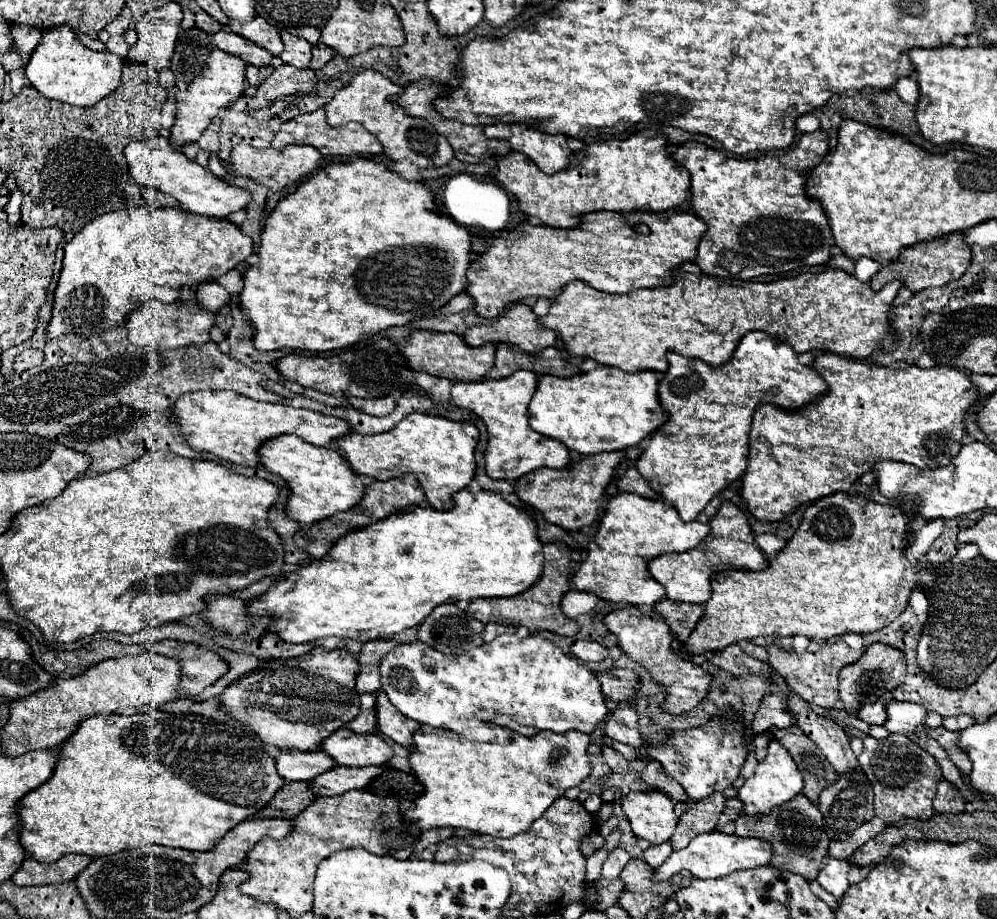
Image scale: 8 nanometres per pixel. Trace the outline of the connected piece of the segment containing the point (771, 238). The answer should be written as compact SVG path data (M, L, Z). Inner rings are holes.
M823 130L803 134L797 148L786 154L764 155L756 159L727 158L723 152L707 148L699 142L681 144L673 154L673 160L689 170L691 204L695 214L707 224L707 232L699 242L699 254L695 258L695 264L703 270L703 274L751 280L761 274L785 274L805 266L827 264L835 240L831 236L831 228L827 224L823 208L817 202L809 200L805 194L805 180L809 172L825 158L827 150L827 134Z

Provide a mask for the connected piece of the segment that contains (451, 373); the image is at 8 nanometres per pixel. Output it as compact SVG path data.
M413 330L407 346L403 348L405 358L409 360L409 368L417 372L429 372L439 378L449 378L455 382L473 382L487 376L493 368L495 360L495 344L487 342L483 346L467 346L467 342L453 332L431 332L431 330Z

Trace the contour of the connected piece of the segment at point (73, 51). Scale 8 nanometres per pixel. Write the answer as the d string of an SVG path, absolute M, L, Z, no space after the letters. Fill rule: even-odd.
M69 24L55 26L43 32L41 44L33 50L25 74L29 82L47 98L63 100L75 106L93 106L121 84L125 58L111 52L93 52L81 44L77 32Z

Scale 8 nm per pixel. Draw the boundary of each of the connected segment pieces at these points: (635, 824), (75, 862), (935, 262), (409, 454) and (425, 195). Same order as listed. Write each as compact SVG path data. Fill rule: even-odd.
M659 790L629 792L623 798L623 812L631 822L633 834L651 844L667 842L679 820L675 802Z
M67 854L57 862L45 864L33 858L25 858L21 868L11 878L17 886L39 886L39 884L61 884L73 880L91 862L85 854Z
M953 232L949 236L933 238L933 240L927 240L927 242L921 242L921 244L915 244L915 246L901 250L899 260L885 264L871 278L871 286L875 290L881 290L891 280L903 280L903 286L911 288L913 292L919 292L923 288L943 286L955 278L961 278L963 272L969 268L969 264L971 264L971 246L965 242L963 232Z
M412 413L403 418L391 432L361 436L347 434L335 440L335 446L345 456L349 466L357 474L371 476L375 480L389 480L403 474L415 474L429 506L435 510L449 510L451 496L469 486L475 476L475 446L479 430L473 422L455 422L445 416Z
M353 158L347 162L331 162L323 166L317 174L303 180L295 192L281 198L269 218L265 220L263 228L263 242L259 246L259 264L247 266L243 270L243 290L239 292L239 306L249 314L249 322L255 330L253 334L253 346L261 352L267 350L309 350L309 352L327 352L327 350L339 350L353 346L385 328L391 326L403 326L415 318L433 316L435 310L439 310L449 298L463 292L467 286L465 270L469 266L469 252L471 252L471 240L469 232L465 228L459 228L449 216L441 214L437 210L437 204L433 200L433 194L429 188L425 188L421 182L409 182L395 172L391 172L385 164L367 160L367 158Z

